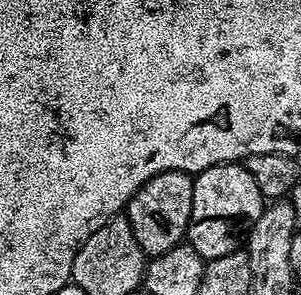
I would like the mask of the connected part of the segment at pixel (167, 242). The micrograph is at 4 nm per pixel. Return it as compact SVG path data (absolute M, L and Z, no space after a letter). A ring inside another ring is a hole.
M164 171L140 191L132 195L126 204L124 215L130 220L132 235L136 235L136 243L140 243L147 258L164 255L164 251L172 251L172 247L183 244L186 228L190 226L192 215L192 191L194 190L194 177L184 171Z

